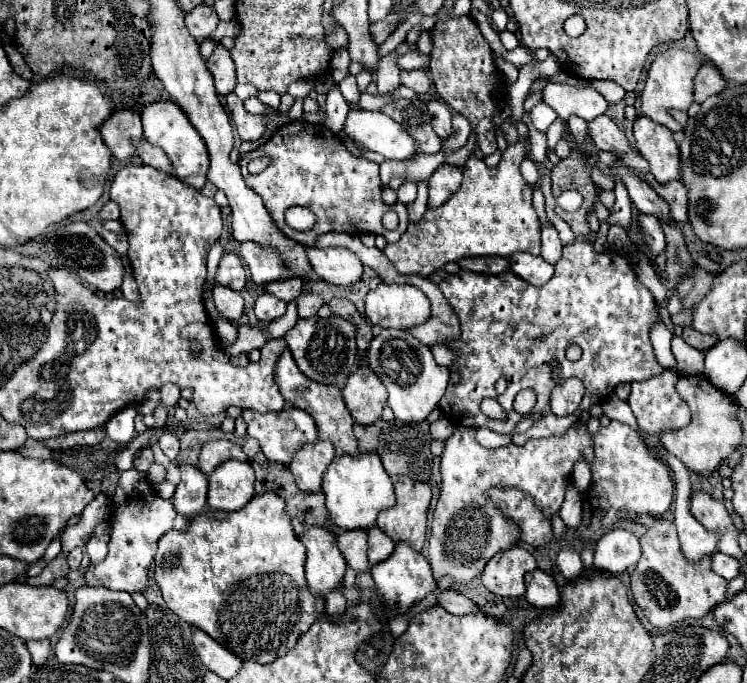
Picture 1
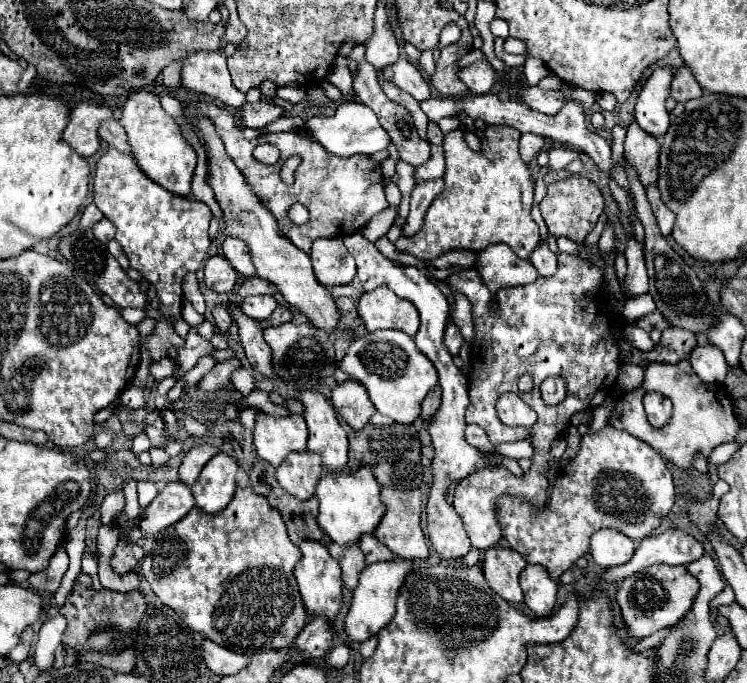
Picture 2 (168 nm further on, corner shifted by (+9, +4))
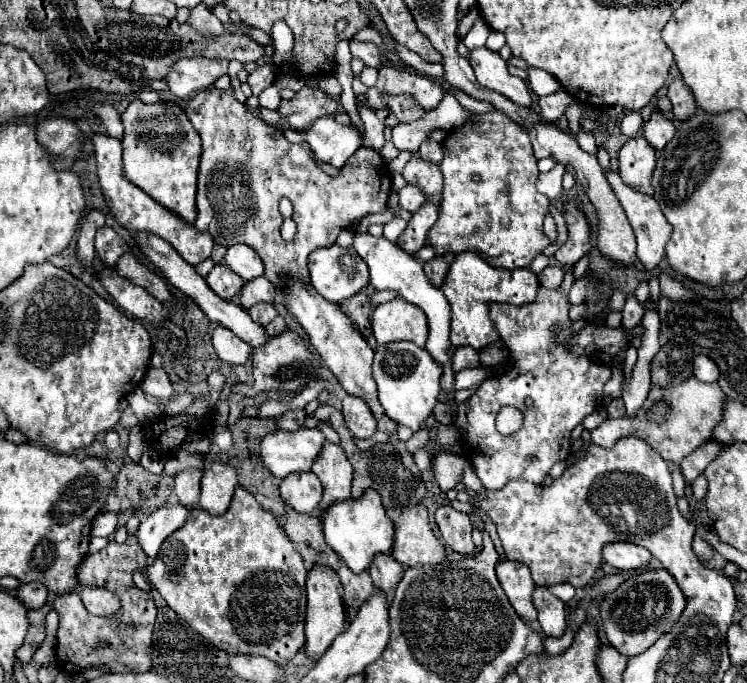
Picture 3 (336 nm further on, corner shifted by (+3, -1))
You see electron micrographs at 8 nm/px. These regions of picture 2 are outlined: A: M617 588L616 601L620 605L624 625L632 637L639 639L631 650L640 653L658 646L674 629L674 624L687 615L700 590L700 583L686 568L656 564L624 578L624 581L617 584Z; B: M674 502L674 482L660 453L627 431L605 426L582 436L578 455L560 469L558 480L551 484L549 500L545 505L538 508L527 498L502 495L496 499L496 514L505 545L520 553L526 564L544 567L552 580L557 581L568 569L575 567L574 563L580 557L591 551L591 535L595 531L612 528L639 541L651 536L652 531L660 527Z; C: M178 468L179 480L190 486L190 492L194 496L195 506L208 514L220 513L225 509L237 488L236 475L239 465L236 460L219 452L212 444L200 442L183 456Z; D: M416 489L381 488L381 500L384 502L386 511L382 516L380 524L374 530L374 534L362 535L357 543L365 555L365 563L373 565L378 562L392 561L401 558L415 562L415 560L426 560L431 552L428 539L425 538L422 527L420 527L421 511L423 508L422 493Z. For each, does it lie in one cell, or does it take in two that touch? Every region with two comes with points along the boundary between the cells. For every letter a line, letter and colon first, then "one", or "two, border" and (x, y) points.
A: two, border (672, 626), (659, 628), (639, 640)
B: one
C: two, border (218, 452), (203, 465), (191, 486)
D: two, border (372, 534), (384, 545), (395, 557)

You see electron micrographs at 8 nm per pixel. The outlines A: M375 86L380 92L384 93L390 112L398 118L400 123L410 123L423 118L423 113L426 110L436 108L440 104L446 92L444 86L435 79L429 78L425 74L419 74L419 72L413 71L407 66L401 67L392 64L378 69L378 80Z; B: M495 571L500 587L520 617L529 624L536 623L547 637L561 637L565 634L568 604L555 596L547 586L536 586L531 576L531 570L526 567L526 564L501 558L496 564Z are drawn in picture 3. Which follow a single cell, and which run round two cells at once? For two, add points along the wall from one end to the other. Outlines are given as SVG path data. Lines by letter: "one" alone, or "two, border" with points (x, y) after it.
A: two, border (384, 95), (409, 94), (425, 110)
B: two, border (536, 586), (531, 594), (531, 602), (536, 611), (536, 622)

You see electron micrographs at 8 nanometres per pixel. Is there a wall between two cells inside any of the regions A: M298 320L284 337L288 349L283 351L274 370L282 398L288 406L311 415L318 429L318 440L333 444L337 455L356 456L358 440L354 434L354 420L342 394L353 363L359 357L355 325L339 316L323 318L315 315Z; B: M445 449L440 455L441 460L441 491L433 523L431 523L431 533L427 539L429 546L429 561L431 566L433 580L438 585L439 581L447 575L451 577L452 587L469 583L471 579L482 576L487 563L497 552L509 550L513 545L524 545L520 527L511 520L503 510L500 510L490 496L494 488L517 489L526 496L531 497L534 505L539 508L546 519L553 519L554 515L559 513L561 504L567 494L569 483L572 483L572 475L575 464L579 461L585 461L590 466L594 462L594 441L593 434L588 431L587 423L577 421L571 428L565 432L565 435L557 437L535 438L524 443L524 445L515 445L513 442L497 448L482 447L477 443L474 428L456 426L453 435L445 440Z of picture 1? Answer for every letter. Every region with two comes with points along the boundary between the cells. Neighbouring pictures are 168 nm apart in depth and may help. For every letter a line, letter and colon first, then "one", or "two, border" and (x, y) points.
A: two, border (288, 348), (296, 366), (308, 378), (337, 386), (341, 390)
B: one

